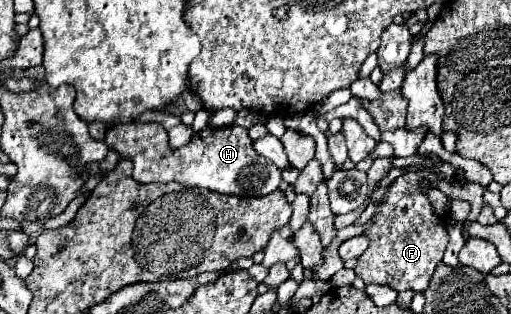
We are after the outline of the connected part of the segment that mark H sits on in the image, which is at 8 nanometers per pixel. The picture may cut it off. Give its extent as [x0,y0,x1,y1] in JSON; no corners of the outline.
[105,123,281,197]

